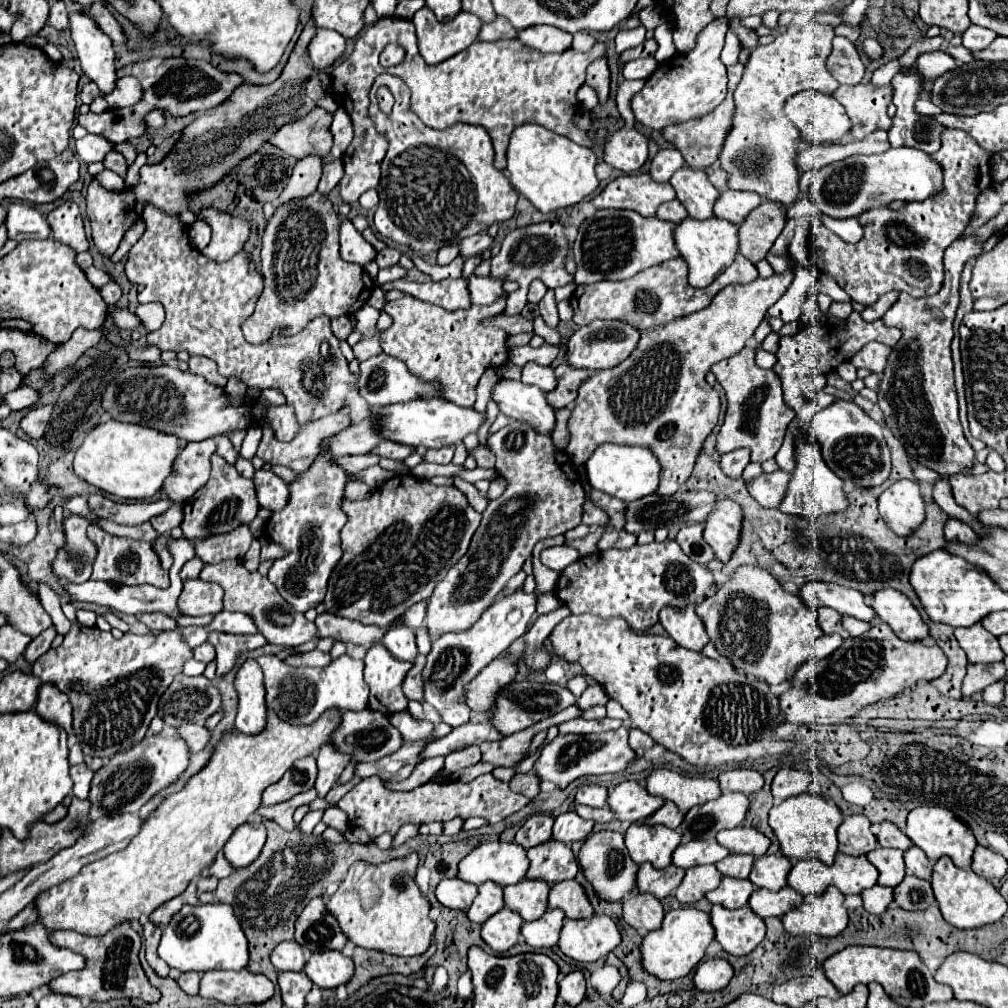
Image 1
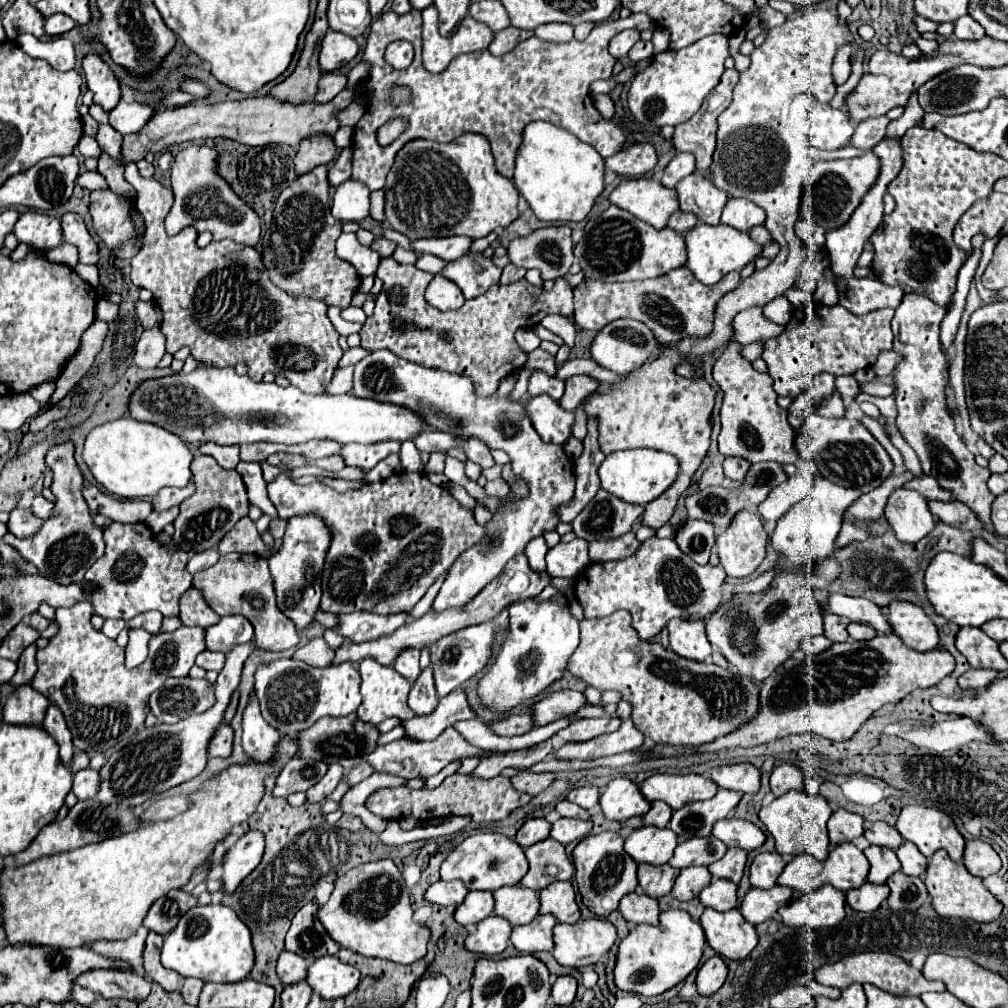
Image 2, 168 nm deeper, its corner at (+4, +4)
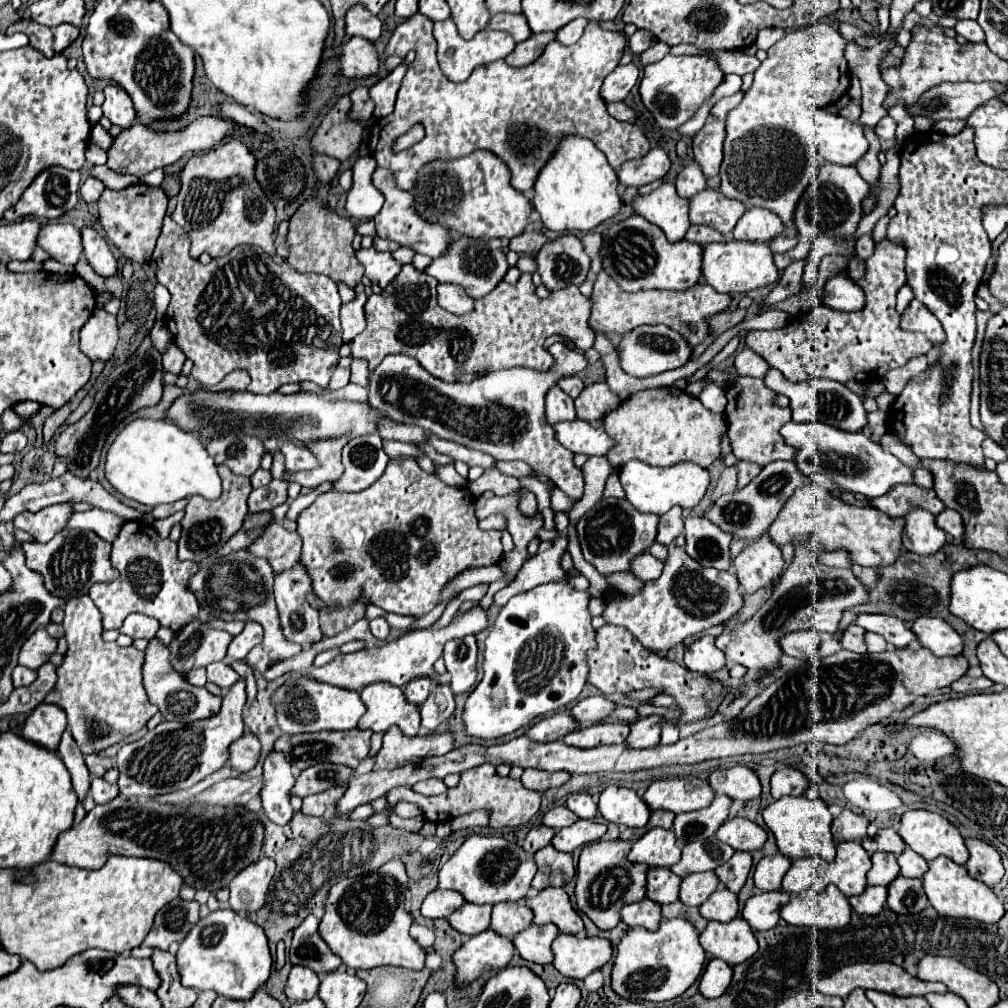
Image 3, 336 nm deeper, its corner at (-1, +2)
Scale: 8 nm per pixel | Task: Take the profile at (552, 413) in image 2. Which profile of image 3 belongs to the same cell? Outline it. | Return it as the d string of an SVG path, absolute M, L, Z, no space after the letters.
M571 420L571 422L559 422L553 424L555 440L569 448L571 452L587 454L587 456L605 456L607 450L613 446L613 440L607 436L607 432L599 424L591 424L585 420Z

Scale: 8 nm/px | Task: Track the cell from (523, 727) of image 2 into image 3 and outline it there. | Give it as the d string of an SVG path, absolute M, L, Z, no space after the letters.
M561 712L561 714L553 714L553 716L547 716L547 718L535 722L525 732L525 736L531 736L531 740L537 740L537 742L553 742L553 740L565 736L567 732L573 732L575 726L577 726L577 722L567 712Z

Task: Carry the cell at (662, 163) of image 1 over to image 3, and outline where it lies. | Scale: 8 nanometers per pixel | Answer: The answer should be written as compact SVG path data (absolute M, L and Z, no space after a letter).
M691 162L679 172L679 176L675 180L675 186L677 186L677 194L681 198L691 198L707 186L707 180L705 180L699 164Z

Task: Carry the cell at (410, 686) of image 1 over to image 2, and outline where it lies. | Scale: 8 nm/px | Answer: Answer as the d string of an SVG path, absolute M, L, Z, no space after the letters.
M432 668L422 670L422 674L418 676L418 682L412 684L408 704L418 716L426 716L426 714L434 712L434 708L438 706L438 694L436 694L436 686L434 686Z

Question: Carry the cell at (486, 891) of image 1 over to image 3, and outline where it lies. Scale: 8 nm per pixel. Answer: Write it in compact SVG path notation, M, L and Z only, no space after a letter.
M463 904L459 910L455 910L451 916L449 916L449 922L451 926L461 932L461 934L479 934L483 930L489 928L489 922L491 922L491 908L489 904Z

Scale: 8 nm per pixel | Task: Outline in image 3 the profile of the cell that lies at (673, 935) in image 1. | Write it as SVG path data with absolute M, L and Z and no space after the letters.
M663 918L659 930L631 928L621 944L613 962L613 990L625 1000L651 1000L665 1002L681 996L701 974L705 950L699 944L697 928L685 918Z

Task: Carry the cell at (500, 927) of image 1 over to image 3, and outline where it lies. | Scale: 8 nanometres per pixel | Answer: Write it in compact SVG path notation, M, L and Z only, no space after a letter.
M491 928L467 938L463 946L453 954L453 962L457 966L455 984L465 986L473 982L483 972L485 964L493 968L507 966L513 952L515 952L513 942L505 936L499 936Z

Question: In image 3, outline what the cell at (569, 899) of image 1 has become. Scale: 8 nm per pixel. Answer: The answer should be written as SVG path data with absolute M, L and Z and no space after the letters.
M545 888L535 898L529 898L527 906L535 914L535 924L553 922L561 932L567 934L577 934L583 930L583 920L573 910L571 900L563 888Z

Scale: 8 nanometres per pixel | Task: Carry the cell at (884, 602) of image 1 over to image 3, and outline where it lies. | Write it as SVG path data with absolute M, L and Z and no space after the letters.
M921 616L911 622L911 630L915 632L919 644L935 656L957 656L963 650L959 634L941 618Z

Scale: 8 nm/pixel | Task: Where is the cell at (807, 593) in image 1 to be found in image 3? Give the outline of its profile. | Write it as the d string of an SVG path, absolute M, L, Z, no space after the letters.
M857 614L855 624L861 626L863 630L881 634L895 648L905 648L909 642L915 640L915 634L911 632L911 628L903 620L899 620L895 616L887 616L887 614Z

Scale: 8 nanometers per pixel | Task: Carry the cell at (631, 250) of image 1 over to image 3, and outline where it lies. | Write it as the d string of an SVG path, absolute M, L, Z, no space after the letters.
M631 214L629 218L613 224L605 238L603 238L603 246L599 250L601 262L603 262L603 270L627 292L639 292L639 290L647 290L647 288L665 288L665 290L685 290L693 284L699 282L701 278L701 254L703 254L703 246L699 244L691 244L687 240L675 242L671 244L665 236L663 230L649 224L645 218L641 218L639 214Z

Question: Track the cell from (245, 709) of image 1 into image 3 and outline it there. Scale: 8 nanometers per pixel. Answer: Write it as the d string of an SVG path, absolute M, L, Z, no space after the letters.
M271 750L263 762L263 810L269 820L275 824L287 824L293 816L293 808L289 804L289 790L295 778L291 774L291 766L287 764L283 752Z

